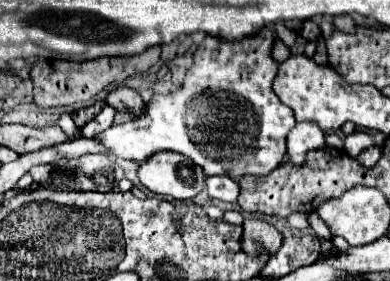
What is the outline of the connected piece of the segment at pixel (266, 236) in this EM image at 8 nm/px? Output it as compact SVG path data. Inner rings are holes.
M248 218L248 220L244 220L242 228L244 228L242 248L248 254L256 254L258 250L268 250L270 254L274 254L282 244L282 234L264 220Z

